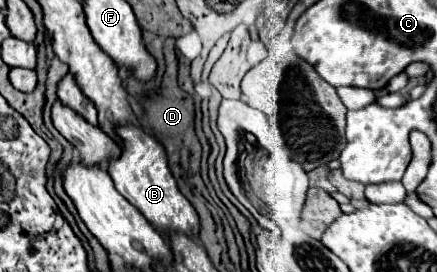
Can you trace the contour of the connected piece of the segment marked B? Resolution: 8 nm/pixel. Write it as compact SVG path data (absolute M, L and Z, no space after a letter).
M121 126L119 136L125 144L123 152L117 160L109 164L109 176L119 194L125 196L145 216L145 220L153 228L161 230L165 236L181 232L185 236L197 238L201 230L199 216L195 208L189 204L189 200L179 192L177 182L167 168L167 156L163 146L155 138L147 136L139 126Z

